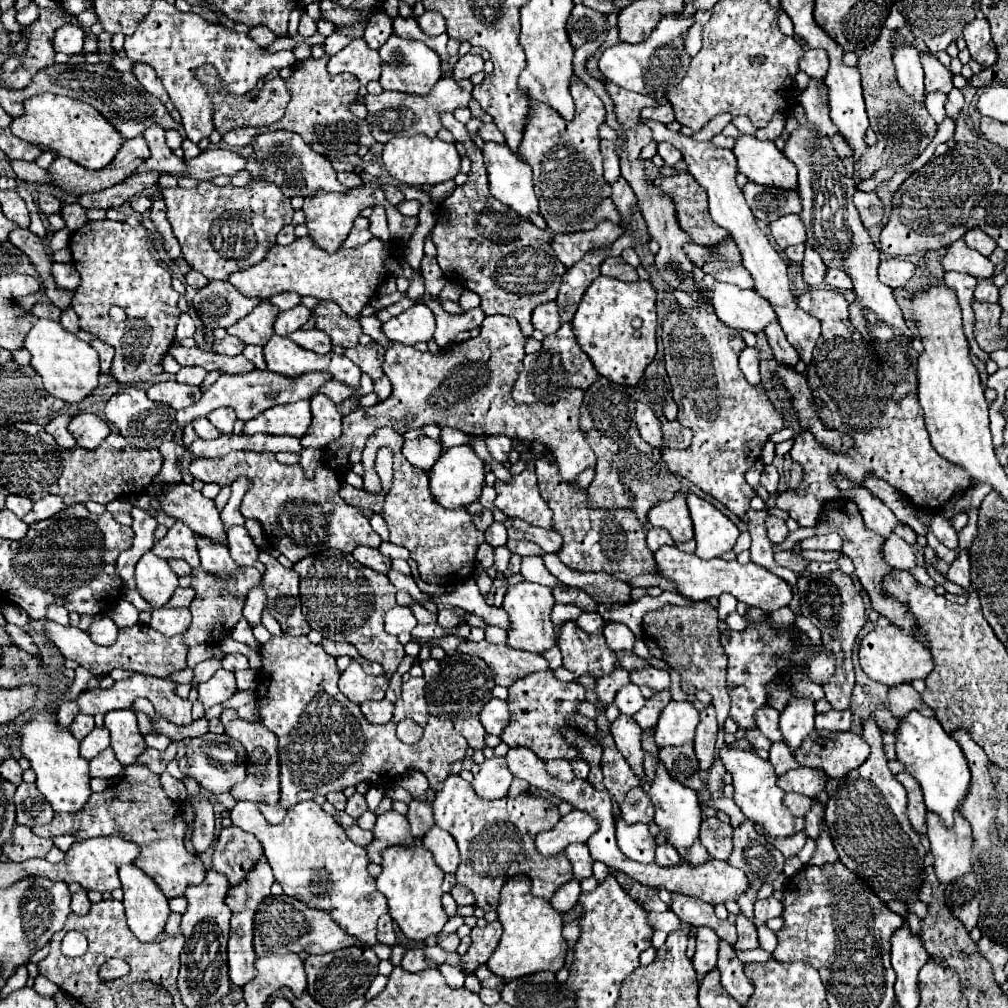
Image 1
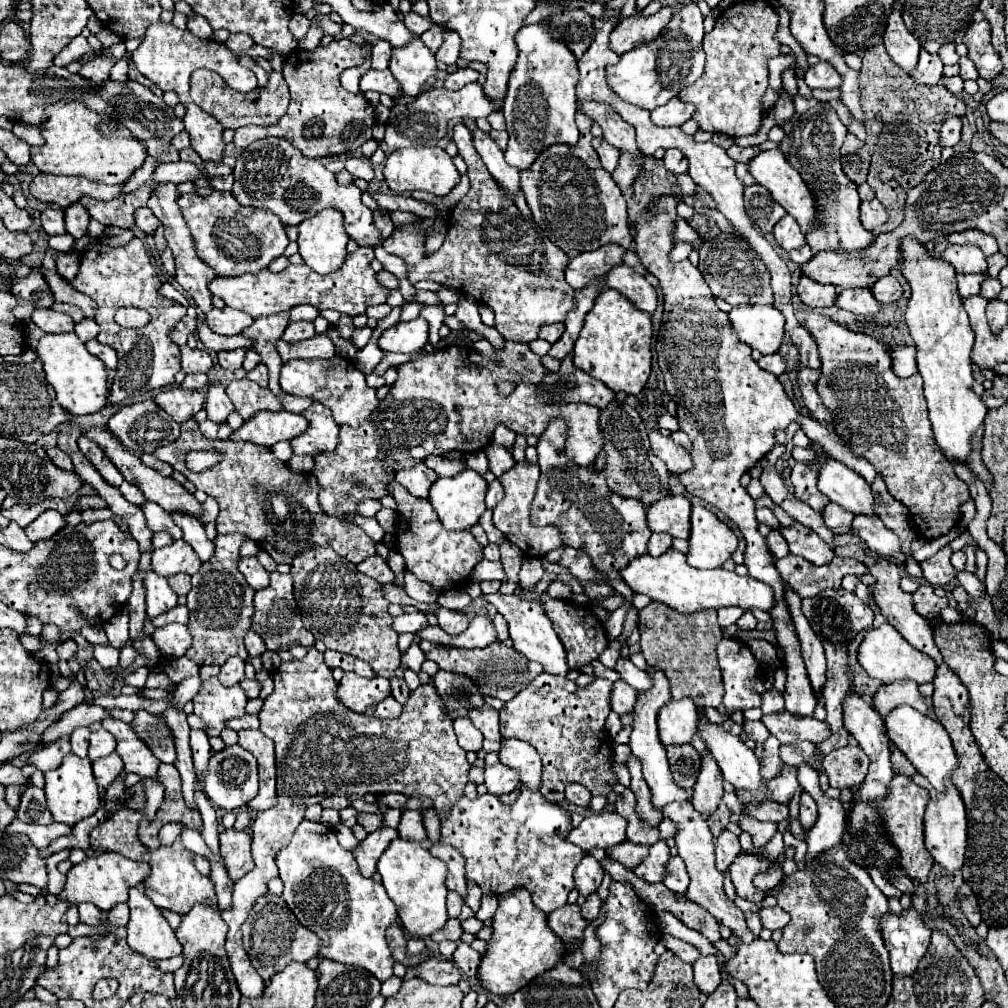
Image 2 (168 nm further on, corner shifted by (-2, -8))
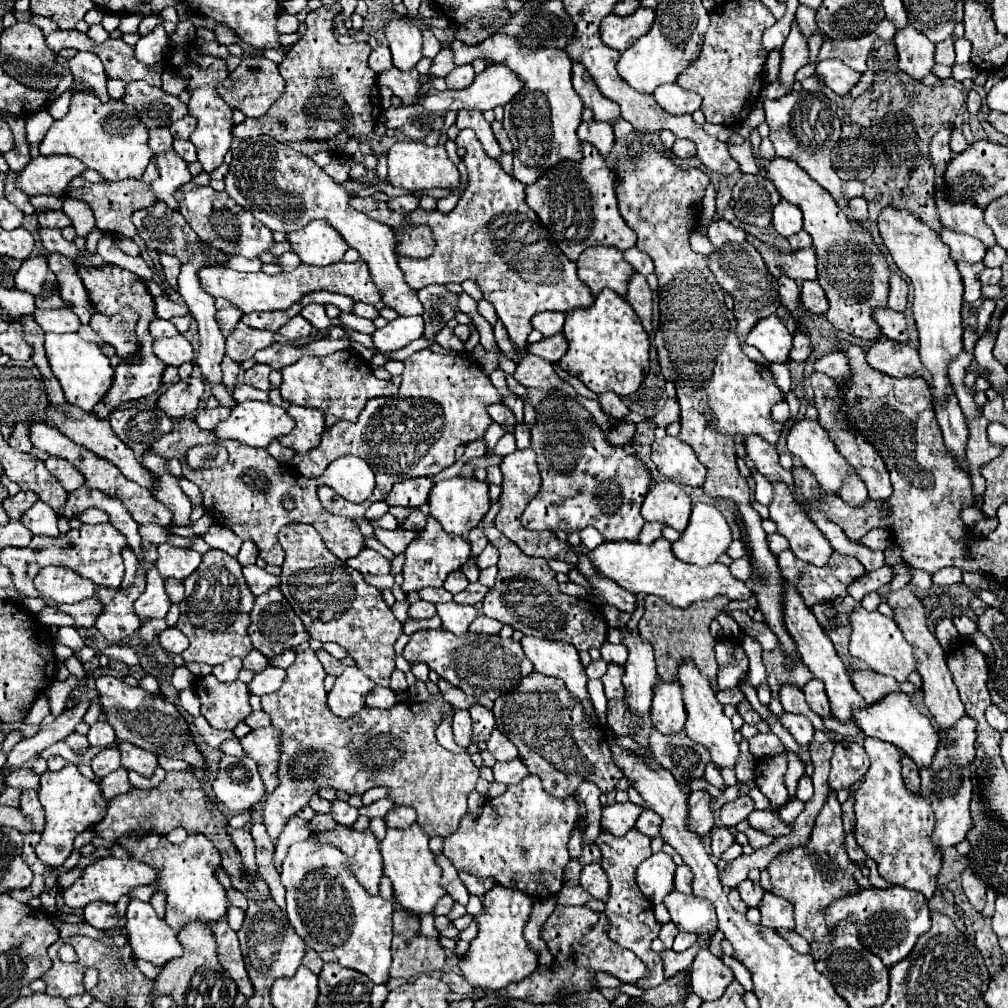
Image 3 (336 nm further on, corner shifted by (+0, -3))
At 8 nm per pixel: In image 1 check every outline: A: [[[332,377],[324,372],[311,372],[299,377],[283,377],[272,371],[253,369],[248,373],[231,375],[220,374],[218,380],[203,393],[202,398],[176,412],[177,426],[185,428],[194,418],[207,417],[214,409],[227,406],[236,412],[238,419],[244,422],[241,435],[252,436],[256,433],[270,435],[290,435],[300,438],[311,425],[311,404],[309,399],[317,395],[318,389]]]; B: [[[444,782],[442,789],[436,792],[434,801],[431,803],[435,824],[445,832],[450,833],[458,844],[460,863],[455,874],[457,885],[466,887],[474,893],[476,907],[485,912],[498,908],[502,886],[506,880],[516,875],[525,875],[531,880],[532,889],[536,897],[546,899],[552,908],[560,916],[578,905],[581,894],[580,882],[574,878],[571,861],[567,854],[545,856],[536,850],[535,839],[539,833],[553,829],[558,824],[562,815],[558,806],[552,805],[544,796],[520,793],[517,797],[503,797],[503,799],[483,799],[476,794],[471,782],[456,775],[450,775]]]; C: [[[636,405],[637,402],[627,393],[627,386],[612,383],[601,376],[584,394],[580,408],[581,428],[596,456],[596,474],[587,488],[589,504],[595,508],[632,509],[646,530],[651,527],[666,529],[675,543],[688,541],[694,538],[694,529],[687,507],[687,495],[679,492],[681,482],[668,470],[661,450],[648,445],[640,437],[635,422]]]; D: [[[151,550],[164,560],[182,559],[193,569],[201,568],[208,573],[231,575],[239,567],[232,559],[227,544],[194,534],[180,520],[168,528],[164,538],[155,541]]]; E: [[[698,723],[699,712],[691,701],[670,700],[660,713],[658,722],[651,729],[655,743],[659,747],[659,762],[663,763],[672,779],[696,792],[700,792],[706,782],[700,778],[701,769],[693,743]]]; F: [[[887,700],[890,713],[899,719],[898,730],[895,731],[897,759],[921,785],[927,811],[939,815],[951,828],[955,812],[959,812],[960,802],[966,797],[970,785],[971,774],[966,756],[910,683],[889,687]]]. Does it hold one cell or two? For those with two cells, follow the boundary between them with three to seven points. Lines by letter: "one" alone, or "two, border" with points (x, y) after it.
A: two, border (308, 400), (301, 399), (290, 403), (277, 404), (245, 421)
B: two, border (573, 878), (564, 883), (552, 895), (549, 902)
C: two, border (679, 492), (676, 492), (666, 500), (658, 502), (647, 513), (646, 518), (651, 526)
D: two, border (194, 534), (197, 551), (201, 567)
E: two, border (692, 741), (687, 740), (678, 745), (666, 745), (659, 748)
F: two, border (934, 717), (925, 716), (913, 709), (904, 714), (899, 720)

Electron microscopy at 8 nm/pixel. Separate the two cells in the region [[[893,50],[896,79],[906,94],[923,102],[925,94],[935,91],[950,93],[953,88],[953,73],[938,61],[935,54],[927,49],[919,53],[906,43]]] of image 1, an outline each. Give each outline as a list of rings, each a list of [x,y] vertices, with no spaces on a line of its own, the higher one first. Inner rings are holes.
[[[906,43],[894,47],[893,50],[893,65],[900,87],[914,100],[923,102],[926,94],[925,76],[918,50]]]
[[[926,49],[919,53],[919,56],[925,76],[926,94],[935,91],[943,91],[943,93],[946,94],[950,93],[953,88],[953,73],[947,70],[946,67],[938,61],[935,54],[932,54],[929,50]]]

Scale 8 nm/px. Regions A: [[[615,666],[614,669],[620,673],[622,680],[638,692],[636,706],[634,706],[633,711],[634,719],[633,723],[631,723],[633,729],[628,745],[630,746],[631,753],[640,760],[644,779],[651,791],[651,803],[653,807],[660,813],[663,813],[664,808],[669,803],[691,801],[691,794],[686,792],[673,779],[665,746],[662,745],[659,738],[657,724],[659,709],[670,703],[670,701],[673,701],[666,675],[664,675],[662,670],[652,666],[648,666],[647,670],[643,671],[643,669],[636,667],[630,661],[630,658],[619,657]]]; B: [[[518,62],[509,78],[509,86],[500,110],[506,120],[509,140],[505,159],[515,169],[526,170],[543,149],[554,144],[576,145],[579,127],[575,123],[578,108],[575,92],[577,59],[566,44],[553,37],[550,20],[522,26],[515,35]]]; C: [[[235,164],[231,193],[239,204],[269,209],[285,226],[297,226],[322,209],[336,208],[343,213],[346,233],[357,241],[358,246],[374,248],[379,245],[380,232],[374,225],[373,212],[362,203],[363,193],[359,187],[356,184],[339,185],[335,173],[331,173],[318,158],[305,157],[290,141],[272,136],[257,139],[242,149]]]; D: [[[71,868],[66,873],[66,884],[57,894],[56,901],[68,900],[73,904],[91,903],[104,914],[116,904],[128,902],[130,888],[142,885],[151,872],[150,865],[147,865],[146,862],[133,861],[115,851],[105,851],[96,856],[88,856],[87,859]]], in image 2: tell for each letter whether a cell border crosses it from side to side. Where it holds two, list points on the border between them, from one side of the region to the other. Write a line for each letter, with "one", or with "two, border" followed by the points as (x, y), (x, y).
A: two, border (646, 672), (653, 679), (652, 685), (638, 693)
B: one
C: one
D: one

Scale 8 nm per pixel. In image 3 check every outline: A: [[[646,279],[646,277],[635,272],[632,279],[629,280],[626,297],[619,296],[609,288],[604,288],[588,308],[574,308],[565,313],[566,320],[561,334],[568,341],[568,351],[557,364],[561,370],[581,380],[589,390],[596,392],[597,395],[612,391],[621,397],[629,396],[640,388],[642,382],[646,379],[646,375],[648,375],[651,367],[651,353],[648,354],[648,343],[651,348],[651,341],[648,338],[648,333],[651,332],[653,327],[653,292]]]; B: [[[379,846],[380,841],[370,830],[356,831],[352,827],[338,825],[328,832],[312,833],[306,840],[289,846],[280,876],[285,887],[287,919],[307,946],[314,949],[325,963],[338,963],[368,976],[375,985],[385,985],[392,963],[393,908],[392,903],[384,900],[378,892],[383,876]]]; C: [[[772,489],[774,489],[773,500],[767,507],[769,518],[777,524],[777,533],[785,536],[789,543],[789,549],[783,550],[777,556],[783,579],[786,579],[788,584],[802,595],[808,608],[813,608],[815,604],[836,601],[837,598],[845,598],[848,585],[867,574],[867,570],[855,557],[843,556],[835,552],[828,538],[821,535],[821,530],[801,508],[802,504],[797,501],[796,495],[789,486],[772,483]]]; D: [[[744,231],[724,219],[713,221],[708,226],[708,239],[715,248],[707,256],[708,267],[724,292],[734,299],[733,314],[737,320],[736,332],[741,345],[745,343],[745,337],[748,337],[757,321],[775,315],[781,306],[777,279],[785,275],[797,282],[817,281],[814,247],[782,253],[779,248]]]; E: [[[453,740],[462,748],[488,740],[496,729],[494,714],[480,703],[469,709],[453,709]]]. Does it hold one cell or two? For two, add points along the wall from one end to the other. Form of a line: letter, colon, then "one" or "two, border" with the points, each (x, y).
A: two, border (625, 297), (624, 299), (639, 318), (643, 329), (647, 333)
B: two, border (310, 838), (337, 847), (346, 856), (346, 863), (355, 879), (370, 895), (378, 896)
C: two, border (789, 549), (800, 559), (818, 566), (825, 564), (834, 551)
D: two, border (747, 233), (745, 239), (760, 254), (765, 268), (776, 279)
E: two, border (469, 709), (468, 712), (471, 719), (470, 739), (473, 742)

